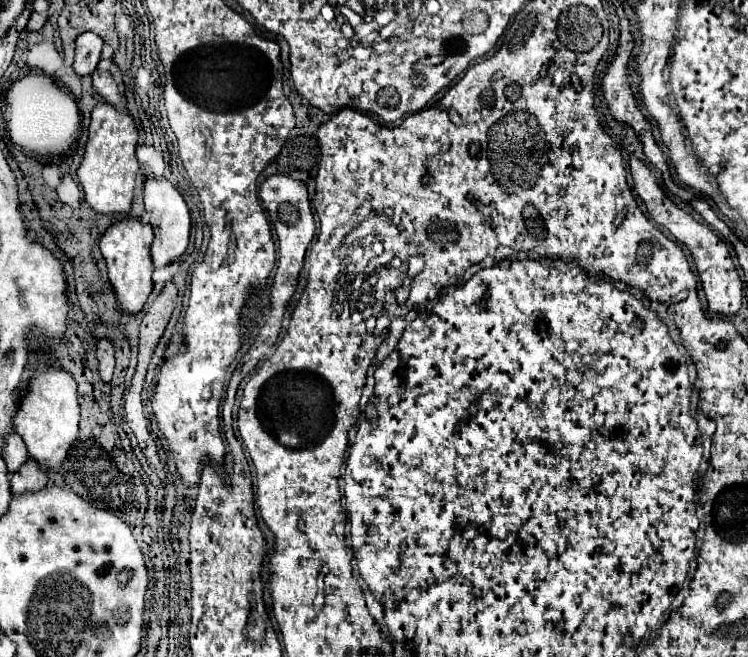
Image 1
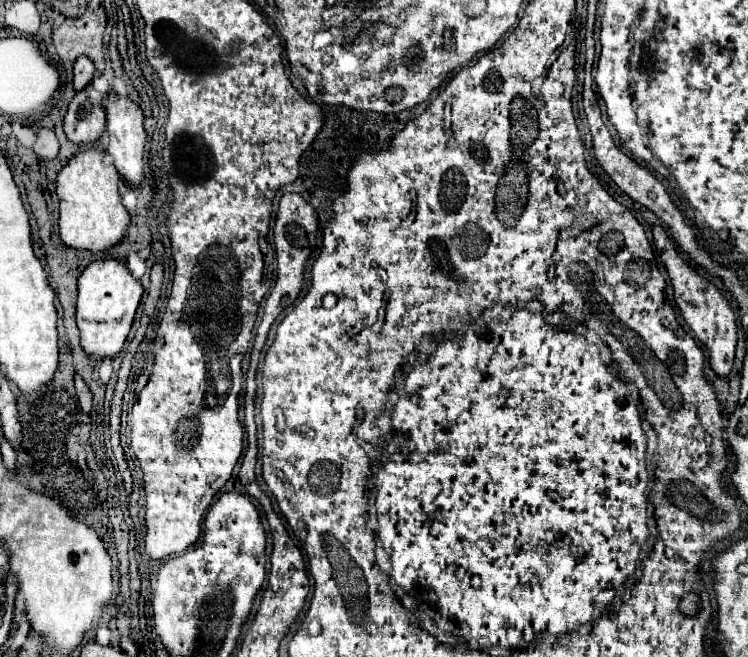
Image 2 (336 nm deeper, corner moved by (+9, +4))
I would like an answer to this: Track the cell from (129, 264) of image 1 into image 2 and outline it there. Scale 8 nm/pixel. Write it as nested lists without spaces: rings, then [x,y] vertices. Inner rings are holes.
[[[103,259],[91,263],[77,281],[77,327],[81,333],[81,347],[87,355],[99,359],[113,359],[119,355],[127,333],[131,329],[135,311],[139,307],[143,287],[129,273],[127,265],[117,259]]]

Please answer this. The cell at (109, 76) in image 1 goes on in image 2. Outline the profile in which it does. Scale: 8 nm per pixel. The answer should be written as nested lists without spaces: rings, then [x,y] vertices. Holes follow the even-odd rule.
[[[91,85],[75,93],[63,117],[63,129],[69,141],[95,143],[103,135],[105,111],[101,101],[103,93],[95,91]]]

